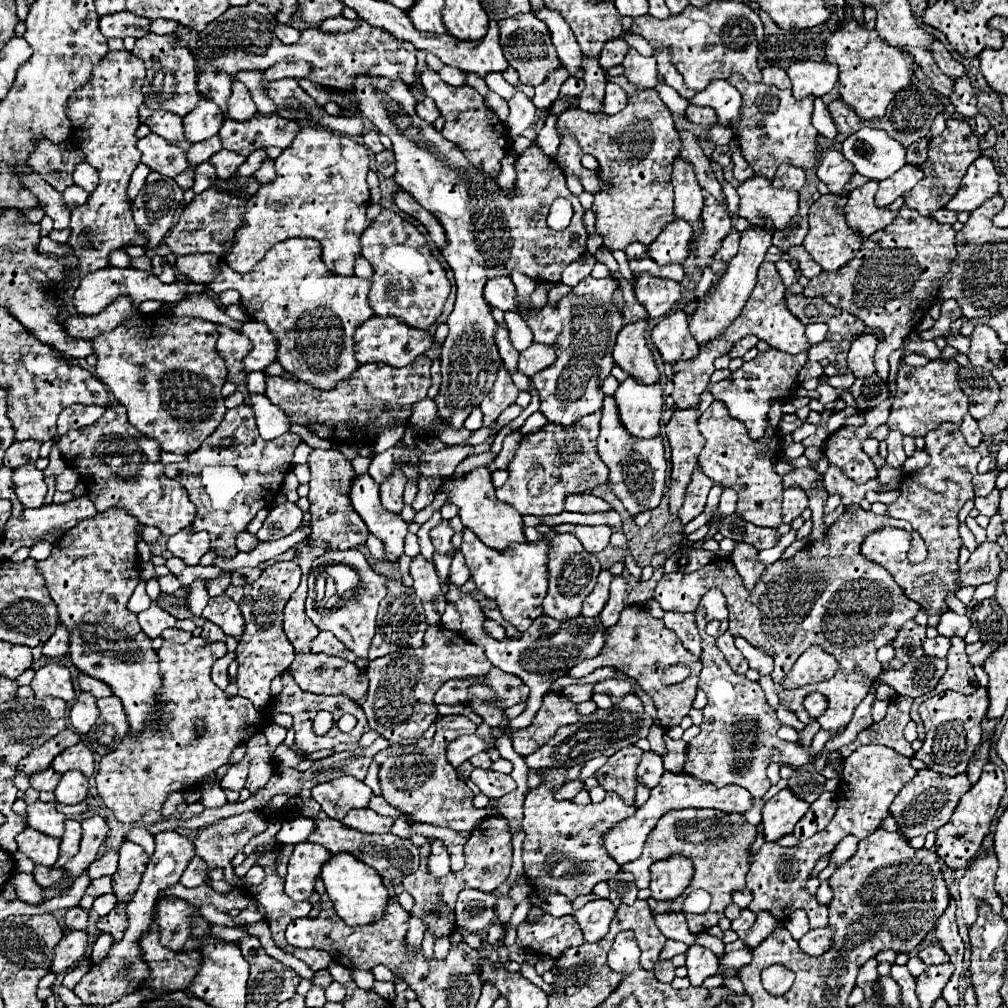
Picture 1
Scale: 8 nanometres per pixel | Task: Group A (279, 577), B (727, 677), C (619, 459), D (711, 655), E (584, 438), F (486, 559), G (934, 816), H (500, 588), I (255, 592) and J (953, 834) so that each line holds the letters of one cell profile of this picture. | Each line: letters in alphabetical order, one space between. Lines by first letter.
A I
B D
C
E
F H
G
J

